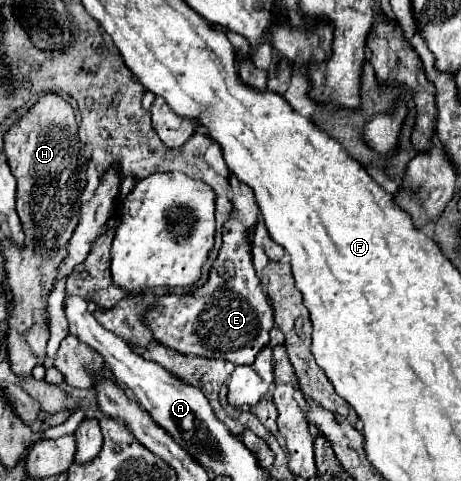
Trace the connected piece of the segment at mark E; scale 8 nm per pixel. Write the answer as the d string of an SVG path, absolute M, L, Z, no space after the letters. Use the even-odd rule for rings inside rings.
M235 174L229 178L231 184L231 202L235 206L231 220L223 228L223 246L219 258L211 268L209 282L199 288L195 294L187 296L163 296L155 308L145 316L147 326L153 330L153 336L161 340L171 350L181 354L195 354L205 358L223 358L233 364L251 366L257 354L271 344L273 308L263 294L261 280L251 262L249 232L257 222L257 204L253 190L243 184Z

